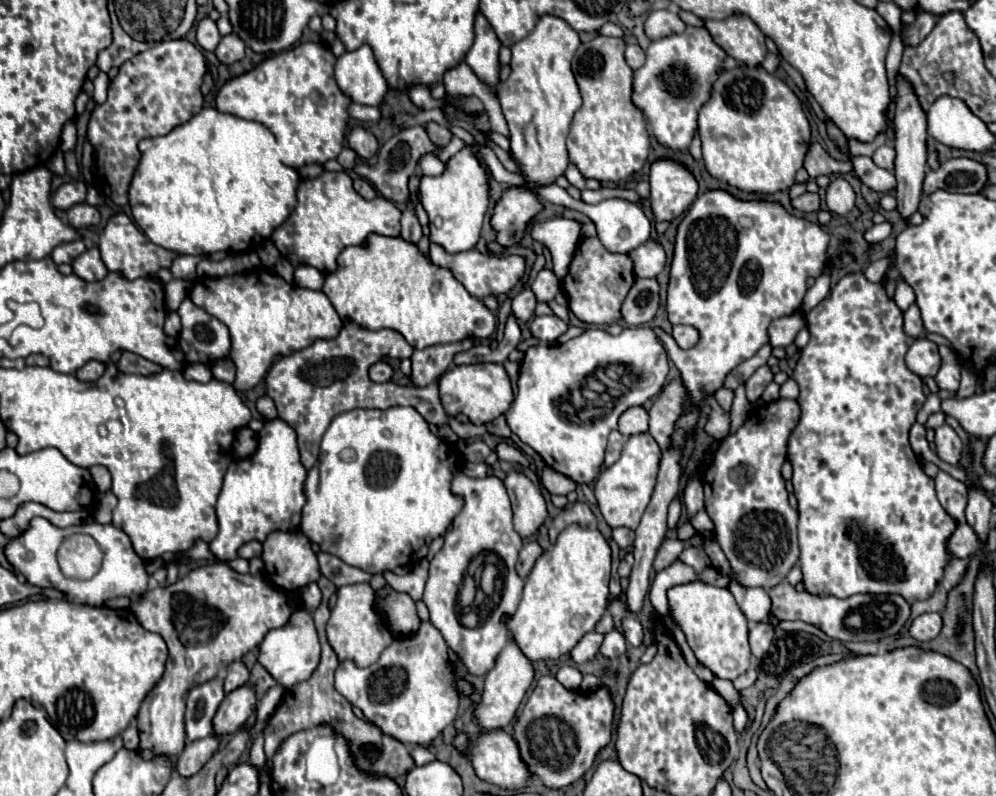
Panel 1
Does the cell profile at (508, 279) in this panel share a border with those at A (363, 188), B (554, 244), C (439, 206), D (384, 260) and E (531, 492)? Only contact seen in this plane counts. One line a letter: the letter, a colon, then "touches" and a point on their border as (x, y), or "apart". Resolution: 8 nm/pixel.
A: apart
B: apart
C: touches (450, 252)
D: touches (456, 279)
E: apart

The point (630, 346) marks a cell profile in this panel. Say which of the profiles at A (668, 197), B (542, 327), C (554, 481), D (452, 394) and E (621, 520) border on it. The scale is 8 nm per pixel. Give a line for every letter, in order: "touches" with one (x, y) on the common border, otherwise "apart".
A: apart
B: touches (549, 343)
C: touches (561, 474)
D: touches (510, 406)
E: touches (598, 476)

